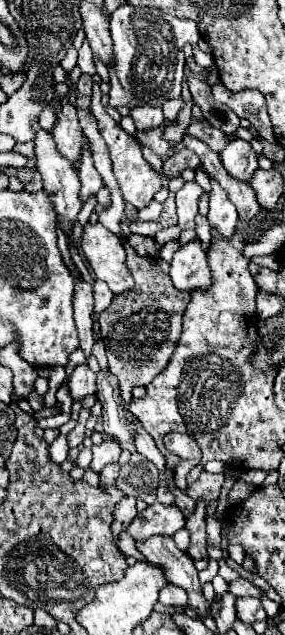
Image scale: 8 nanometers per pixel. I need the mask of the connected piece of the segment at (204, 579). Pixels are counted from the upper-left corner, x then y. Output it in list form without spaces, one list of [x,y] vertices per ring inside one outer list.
[[[210,559],[209,561],[212,562],[209,562],[208,567],[198,573],[201,585],[203,585],[203,583],[211,582],[213,577],[215,577],[218,573],[218,562],[215,562],[215,560],[212,559]]]

